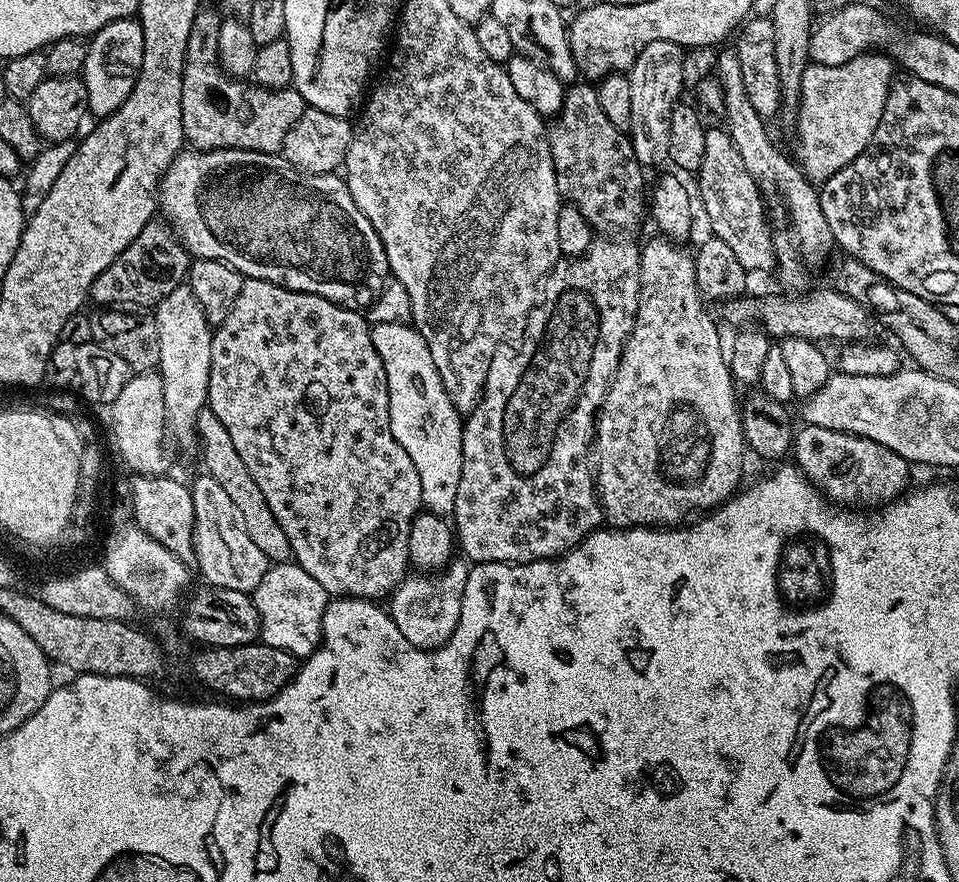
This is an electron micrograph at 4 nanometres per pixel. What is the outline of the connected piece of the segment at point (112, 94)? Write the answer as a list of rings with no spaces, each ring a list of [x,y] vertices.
[[[139,19],[115,20],[91,33],[82,79],[88,95],[88,112],[103,118],[114,114],[126,102],[138,70],[142,70],[142,26]]]

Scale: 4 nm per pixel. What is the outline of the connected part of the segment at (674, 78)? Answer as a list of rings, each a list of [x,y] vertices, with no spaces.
[[[674,40],[650,42],[638,54],[630,69],[632,81],[632,127],[630,139],[636,160],[642,166],[649,166],[656,160],[656,155],[668,147],[670,138],[670,114],[681,103],[680,91],[686,88],[684,83],[684,52]]]

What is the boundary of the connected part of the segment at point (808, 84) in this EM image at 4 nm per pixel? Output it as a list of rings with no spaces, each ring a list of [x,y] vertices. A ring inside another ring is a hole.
[[[865,52],[842,65],[812,62],[804,68],[797,107],[796,158],[813,183],[822,184],[864,152],[881,120],[894,70],[893,59],[882,52]]]

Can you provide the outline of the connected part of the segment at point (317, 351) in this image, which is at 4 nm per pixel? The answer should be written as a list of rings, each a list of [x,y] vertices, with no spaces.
[[[245,279],[242,286],[242,294],[238,294],[238,298],[234,298],[234,310],[230,310],[230,314],[226,314],[226,322],[215,325],[212,333],[210,386],[208,387],[207,407],[211,408],[214,414],[218,414],[218,422],[222,422],[222,426],[226,426],[226,431],[229,432],[230,438],[234,441],[234,447],[238,449],[238,455],[241,456],[242,462],[246,462],[246,470],[250,470],[250,478],[254,478],[254,482],[258,482],[258,490],[262,490],[262,498],[266,498],[266,506],[270,508],[274,518],[278,520],[278,526],[282,526],[282,530],[286,530],[286,538],[290,538],[290,546],[292,547],[295,563],[299,564],[302,570],[306,570],[306,574],[310,574],[310,578],[314,578],[314,582],[318,582],[318,586],[322,586],[322,590],[326,590],[329,597],[355,598],[376,602],[381,599],[379,596],[387,597],[400,585],[401,580],[404,579],[410,568],[408,535],[410,534],[411,523],[414,522],[417,513],[421,511],[424,502],[422,498],[422,483],[421,479],[418,478],[418,471],[417,467],[414,466],[414,462],[410,462],[410,456],[406,454],[406,450],[395,440],[394,434],[390,430],[390,398],[388,397],[386,370],[384,369],[382,358],[372,341],[372,329],[367,319],[359,311],[344,308],[341,304],[330,302],[321,296],[283,288],[281,284],[272,284],[269,280]]]

